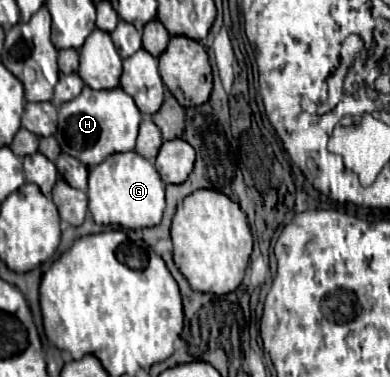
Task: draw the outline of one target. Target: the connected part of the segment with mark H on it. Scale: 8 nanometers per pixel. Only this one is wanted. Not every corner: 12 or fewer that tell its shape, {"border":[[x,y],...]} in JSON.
{"border":[[123,88],[59,108],[55,138],[93,168],[133,150],[141,112]]}

